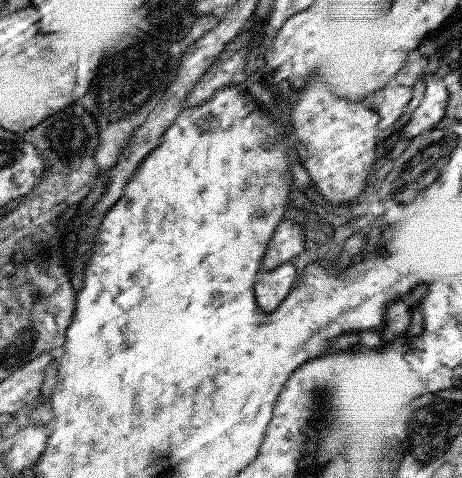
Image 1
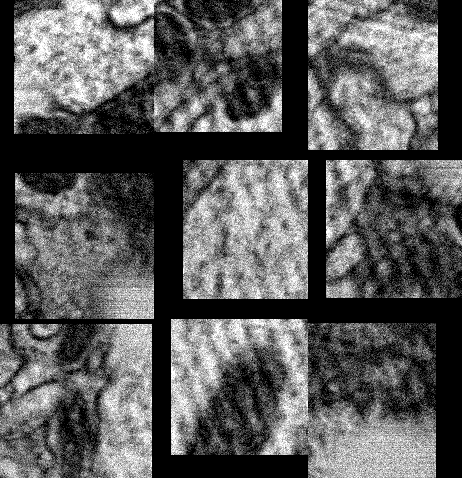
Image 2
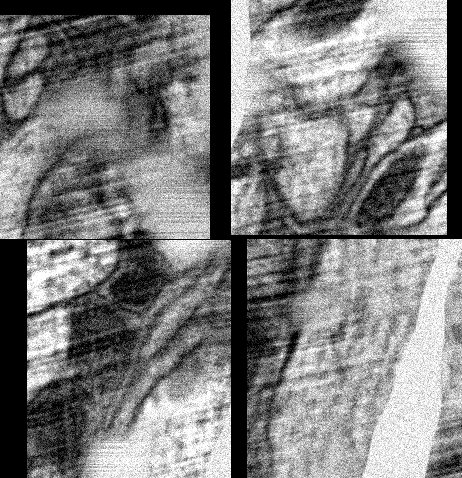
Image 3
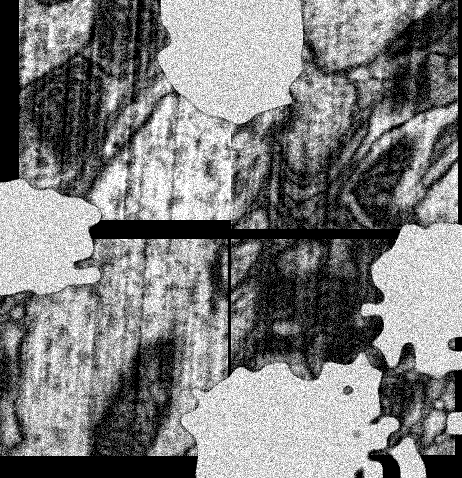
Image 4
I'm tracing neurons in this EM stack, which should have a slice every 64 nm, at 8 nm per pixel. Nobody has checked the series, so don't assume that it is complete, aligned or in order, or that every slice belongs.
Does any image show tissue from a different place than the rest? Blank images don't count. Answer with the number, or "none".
none

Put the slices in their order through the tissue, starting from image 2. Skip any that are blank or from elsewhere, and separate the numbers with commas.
2, 4, 3, 1

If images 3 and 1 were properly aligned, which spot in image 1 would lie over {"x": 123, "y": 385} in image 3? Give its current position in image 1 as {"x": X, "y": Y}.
{"x": 147, "y": 111}

